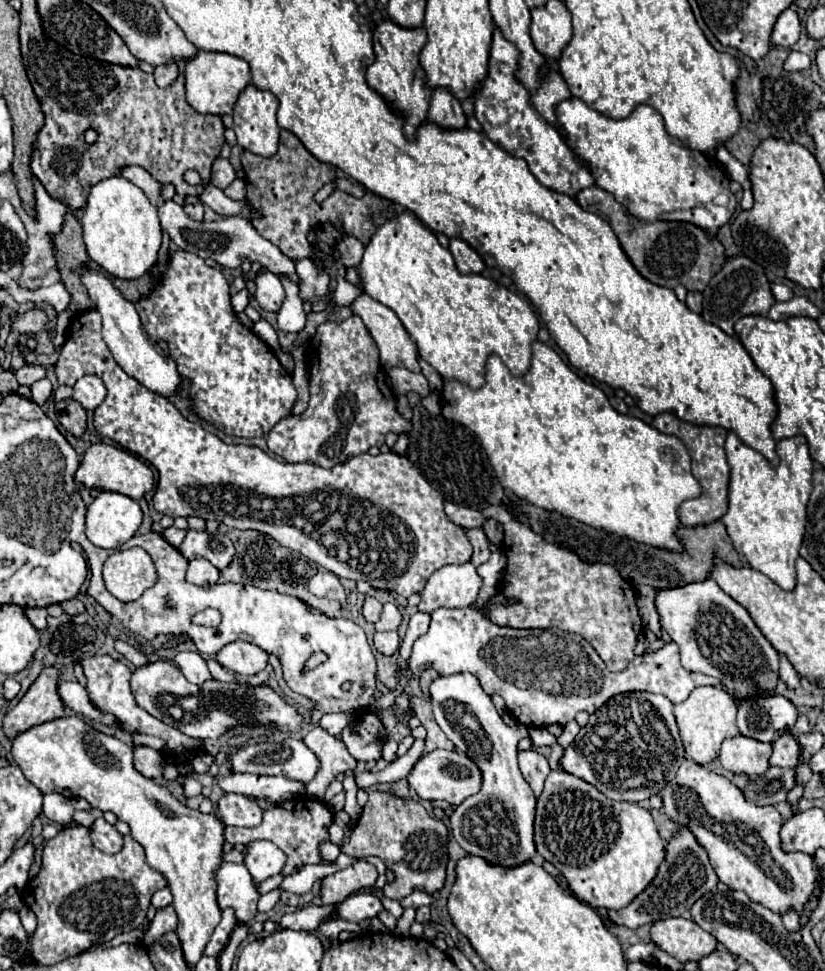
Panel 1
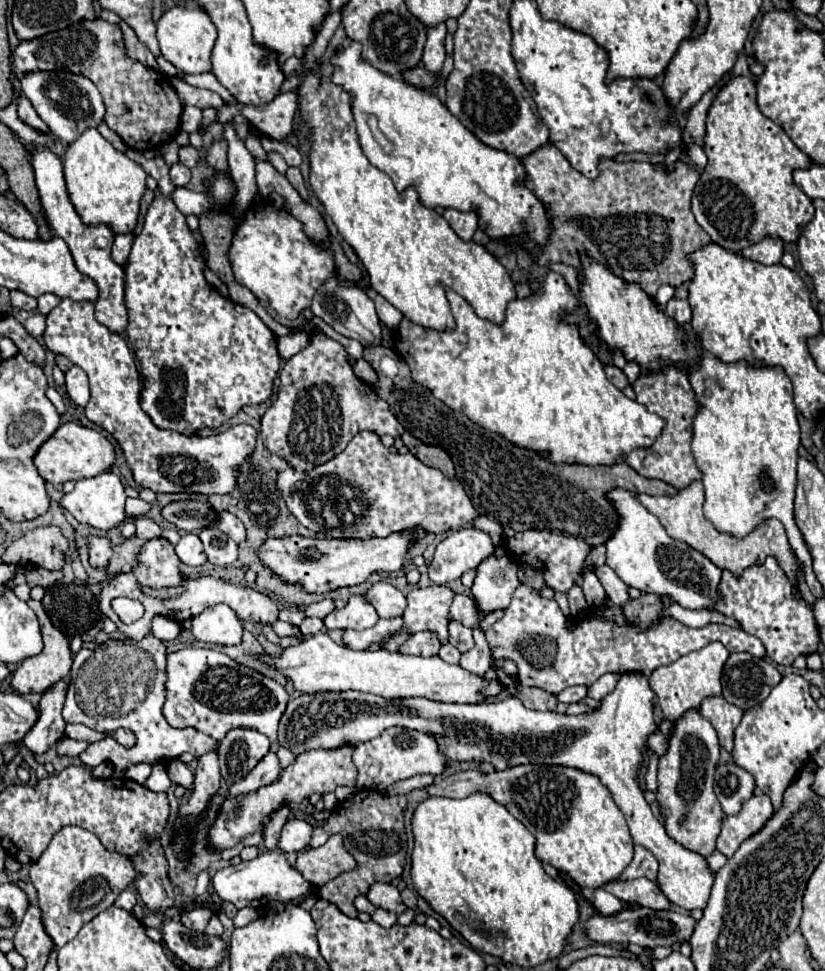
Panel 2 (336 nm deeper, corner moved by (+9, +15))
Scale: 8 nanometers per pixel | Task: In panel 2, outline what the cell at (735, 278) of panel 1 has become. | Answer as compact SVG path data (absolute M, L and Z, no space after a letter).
M768 237L766 241L760 241L760 243L740 251L742 257L746 257L750 261L756 261L756 263L762 263L762 265L780 263L782 253L784 253L784 243L780 239L774 239L774 237Z

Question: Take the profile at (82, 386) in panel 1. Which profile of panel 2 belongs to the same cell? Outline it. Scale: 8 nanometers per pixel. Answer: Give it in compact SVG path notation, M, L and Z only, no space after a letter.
M74 365L74 367L66 373L66 389L68 389L70 399L72 399L76 405L86 405L86 403L88 403L88 399L90 399L88 377L86 377L86 373L84 373L80 367Z

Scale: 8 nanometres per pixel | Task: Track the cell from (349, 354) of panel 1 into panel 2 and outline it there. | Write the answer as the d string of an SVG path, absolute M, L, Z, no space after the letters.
M316 331L310 345L286 361L280 381L278 397L262 417L262 437L268 451L286 459L296 469L306 471L330 461L360 431L388 433L392 437L404 433L390 405L354 375L344 347L322 331Z

